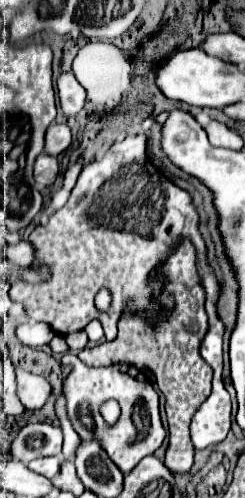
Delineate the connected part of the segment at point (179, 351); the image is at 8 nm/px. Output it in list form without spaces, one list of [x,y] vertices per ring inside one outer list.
[[[182,241],[170,255],[168,263],[162,267],[160,281],[154,281],[154,291],[158,293],[164,307],[168,307],[168,319],[160,321],[156,327],[146,325],[140,317],[124,317],[118,325],[118,337],[114,341],[98,343],[86,347],[78,353],[78,359],[90,367],[106,367],[114,363],[128,363],[136,367],[146,367],[154,373],[160,391],[166,397],[166,415],[170,445],[166,451],[166,467],[176,473],[190,471],[194,463],[194,445],[190,441],[190,419],[196,409],[210,397],[212,367],[200,357],[200,339],[206,335],[206,311],[204,311],[204,291],[196,275],[196,255],[190,241]]]

